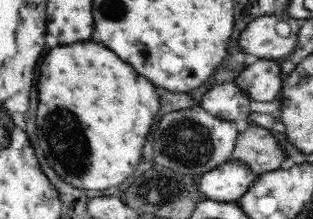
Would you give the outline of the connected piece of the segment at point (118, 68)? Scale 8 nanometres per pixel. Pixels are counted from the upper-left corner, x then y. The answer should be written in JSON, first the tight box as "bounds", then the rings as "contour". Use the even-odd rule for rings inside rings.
{"bounds":[37,42,159,190],"contour":[[[75,42],[69,46],[51,48],[43,58],[39,72],[47,72],[49,76],[43,76],[37,82],[37,138],[51,138],[38,140],[38,146],[51,168],[71,186],[87,190],[105,190],[129,178],[133,174],[133,164],[139,164],[141,160],[145,132],[149,132],[149,124],[153,124],[159,110],[155,86],[145,76],[137,74],[115,52],[97,42]]]}

